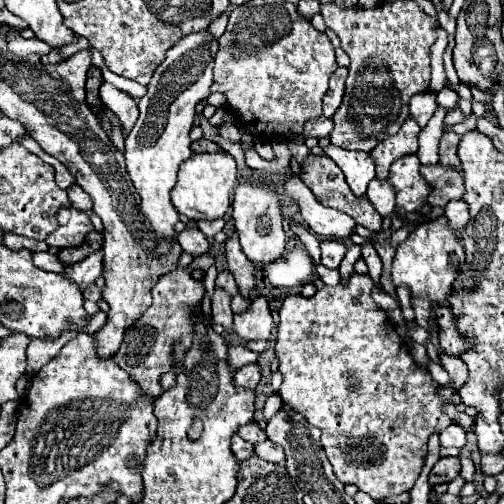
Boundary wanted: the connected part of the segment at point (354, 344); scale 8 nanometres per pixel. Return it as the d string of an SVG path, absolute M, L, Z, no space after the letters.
M354 272L348 286L324 286L314 298L288 296L280 310L276 356L280 358L280 372L284 376L278 394L292 410L322 430L322 448L336 478L380 500L412 490L424 466L428 438L452 424L444 412L444 404L452 402L456 390L452 378L448 384L438 384L428 370L414 362L386 312L372 300L372 286L368 274Z

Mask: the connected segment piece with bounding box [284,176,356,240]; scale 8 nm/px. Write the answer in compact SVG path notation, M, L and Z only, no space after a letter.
M298 176L288 178L284 188L288 196L296 202L302 218L312 232L330 238L336 236L336 240L348 240L356 232L356 222L348 214L320 204Z

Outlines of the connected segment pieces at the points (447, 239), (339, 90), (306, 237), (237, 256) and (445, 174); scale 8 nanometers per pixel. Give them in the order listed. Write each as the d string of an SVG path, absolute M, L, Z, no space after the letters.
M436 218L420 224L408 234L408 238L398 244L392 262L392 282L394 286L410 286L412 296L426 298L430 302L446 300L452 292L452 282L460 276L460 266L464 264L464 248L456 240L456 232L444 224L444 218Z
M338 68L332 78L330 78L330 90L324 96L324 116L332 118L334 112L340 108L342 104L342 96L344 96L344 80L346 80L346 68Z
M291 218L287 219L290 229L297 234L300 241L304 244L309 254L314 259L315 264L321 262L321 250L318 239L312 232L300 224L295 224Z
M236 234L226 240L226 258L228 258L228 268L236 276L236 282L240 286L240 294L248 294L250 290L254 290L256 270L254 264L244 256Z
M440 164L434 166L422 166L420 168L424 180L432 186L432 192L426 200L428 206L444 206L450 200L460 200L464 194L464 178L462 174L454 172L452 168L440 168Z

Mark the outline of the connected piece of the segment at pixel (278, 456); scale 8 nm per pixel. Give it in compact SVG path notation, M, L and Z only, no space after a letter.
M270 440L256 444L256 456L274 464L284 464L284 448L280 448L278 444L272 444Z

